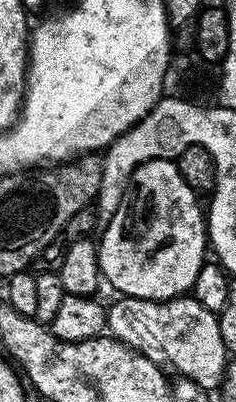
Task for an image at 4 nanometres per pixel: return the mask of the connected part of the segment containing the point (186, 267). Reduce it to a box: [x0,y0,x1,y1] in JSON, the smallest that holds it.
[98,158,208,302]

